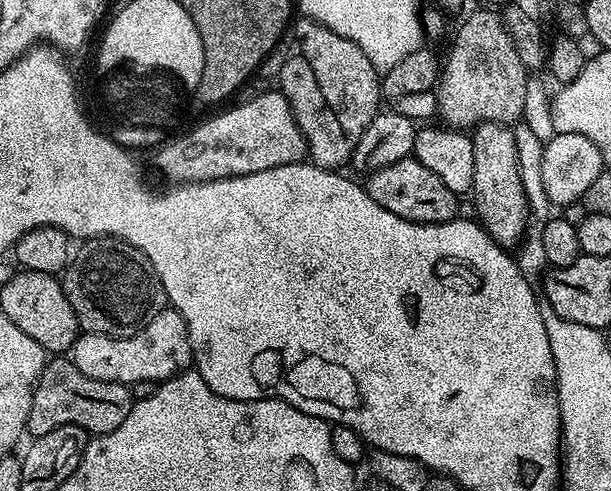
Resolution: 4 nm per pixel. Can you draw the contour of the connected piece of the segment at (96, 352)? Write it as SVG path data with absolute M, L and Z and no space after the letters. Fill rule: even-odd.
M165 306L145 328L138 329L132 336L103 336L97 332L77 336L70 349L70 359L86 378L129 386L147 380L163 382L193 367L186 322L171 306Z

